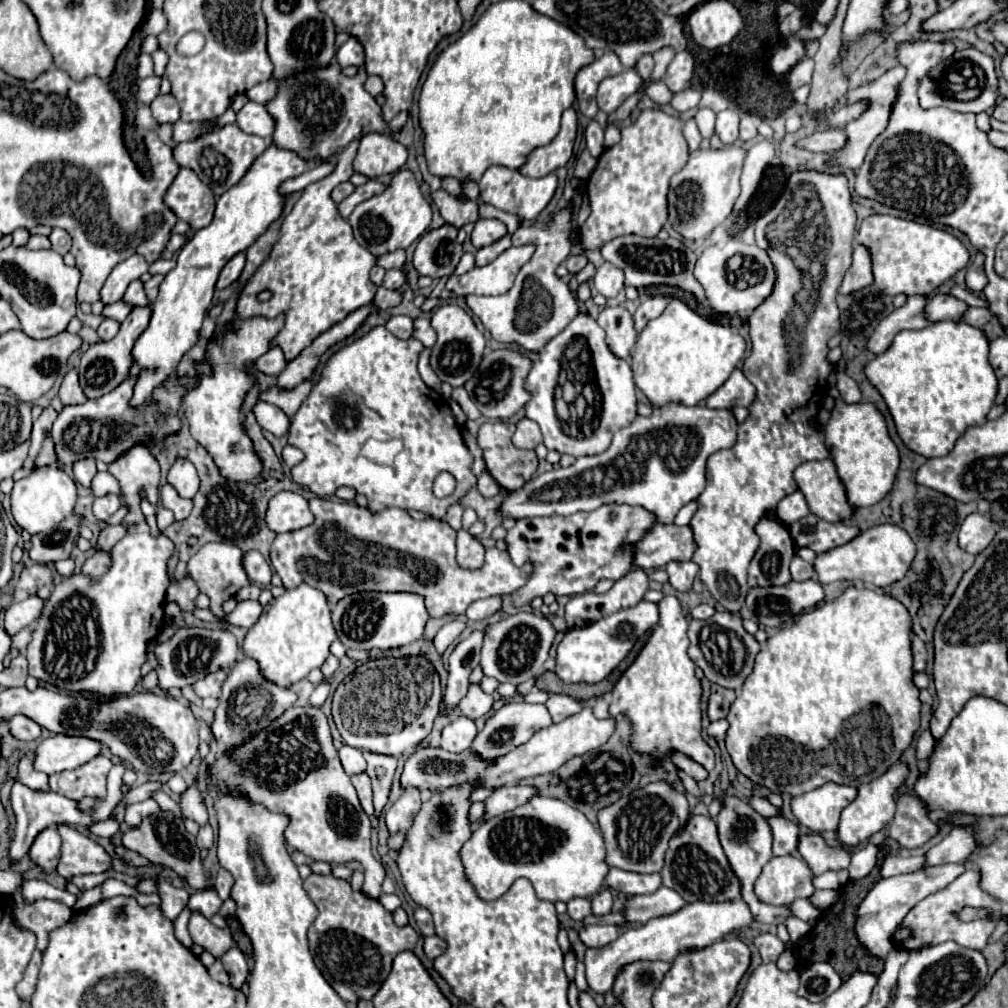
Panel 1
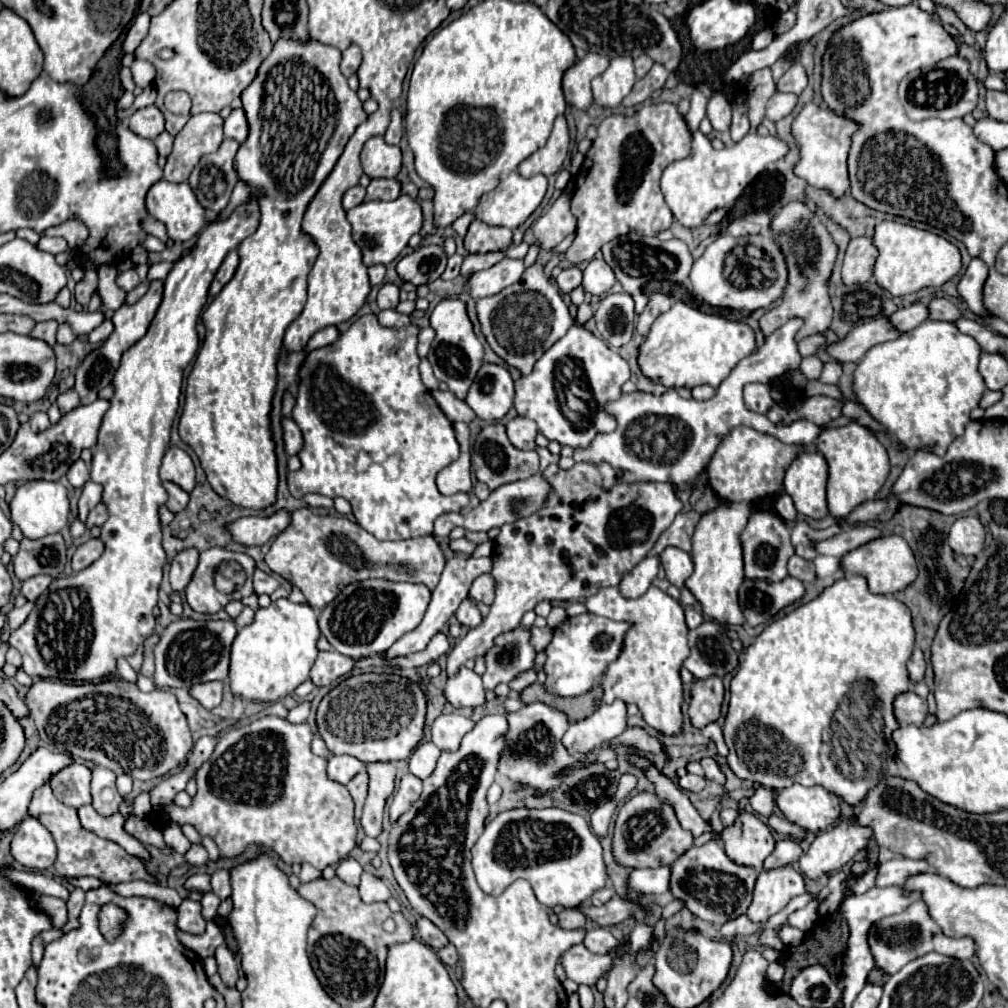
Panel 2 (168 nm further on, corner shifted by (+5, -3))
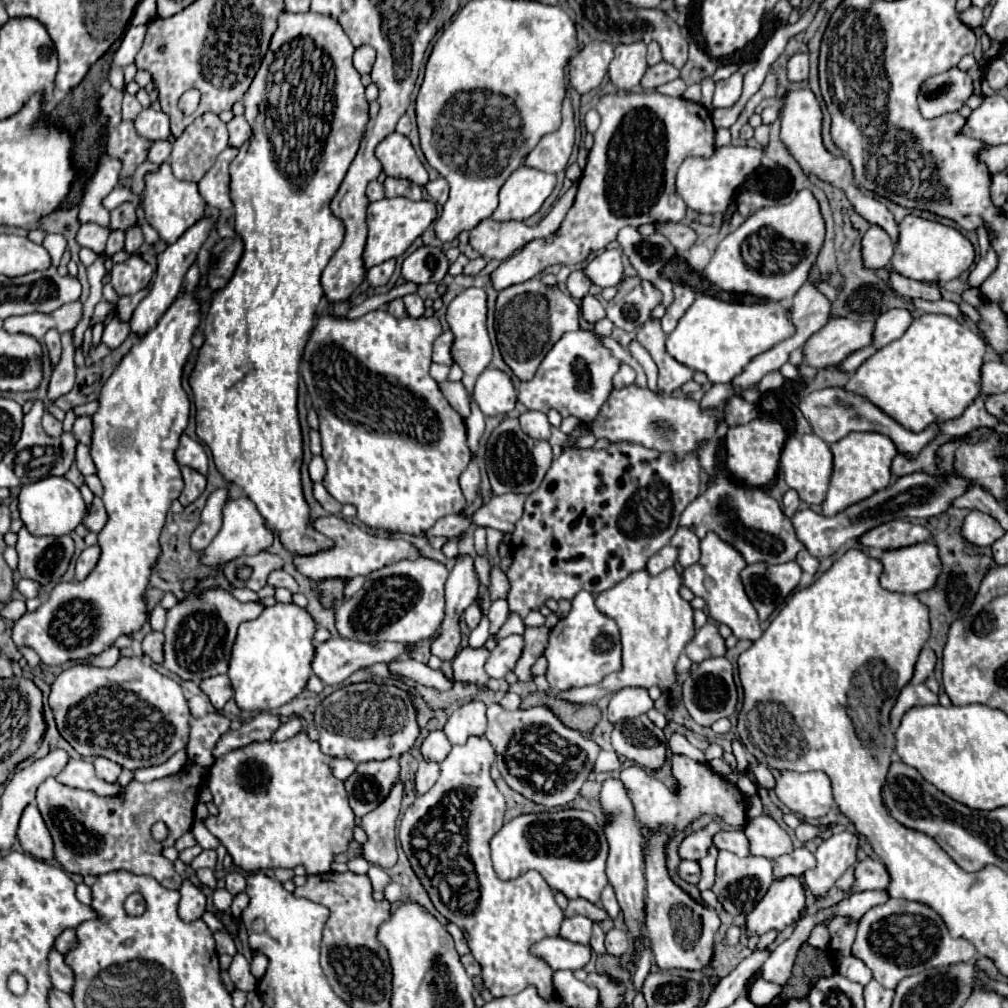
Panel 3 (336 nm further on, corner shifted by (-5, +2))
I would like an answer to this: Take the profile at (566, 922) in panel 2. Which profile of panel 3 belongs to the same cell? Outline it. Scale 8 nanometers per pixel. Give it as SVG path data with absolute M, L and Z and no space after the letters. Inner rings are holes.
M573 915L561 923L561 937L587 945L591 939L591 929L593 929L591 919L587 919L583 915Z

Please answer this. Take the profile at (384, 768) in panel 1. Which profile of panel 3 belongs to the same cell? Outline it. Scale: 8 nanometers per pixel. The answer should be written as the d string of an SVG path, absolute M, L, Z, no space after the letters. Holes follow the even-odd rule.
M397 781L387 799L363 817L363 829L369 835L365 843L363 857L373 863L389 869L397 863L397 849L395 849L395 815L399 815L403 797L403 783Z

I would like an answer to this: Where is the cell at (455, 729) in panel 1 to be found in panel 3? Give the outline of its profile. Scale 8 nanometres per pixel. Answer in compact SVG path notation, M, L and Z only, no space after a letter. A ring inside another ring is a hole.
M471 701L467 705L457 707L449 715L443 733L453 745L465 745L469 735L483 735L485 729L487 729L485 705L481 701Z

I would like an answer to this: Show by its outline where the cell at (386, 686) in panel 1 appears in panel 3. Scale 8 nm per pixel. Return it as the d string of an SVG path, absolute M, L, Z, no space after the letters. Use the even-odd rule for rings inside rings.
M373 681L353 683L333 691L315 711L321 751L331 757L347 757L355 763L381 761L401 757L411 751L419 737L417 711L411 693L395 685L379 685Z

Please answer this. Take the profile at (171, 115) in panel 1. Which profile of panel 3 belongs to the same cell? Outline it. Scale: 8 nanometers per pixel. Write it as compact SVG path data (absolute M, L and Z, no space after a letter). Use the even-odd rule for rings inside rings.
M147 107L137 115L135 129L137 129L137 133L141 137L145 137L149 141L167 139L171 135L171 131L169 131L169 115L155 109L155 107Z

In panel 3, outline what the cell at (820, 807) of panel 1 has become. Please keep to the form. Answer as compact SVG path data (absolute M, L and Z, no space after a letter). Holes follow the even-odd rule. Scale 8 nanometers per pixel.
M785 771L775 785L775 793L793 813L799 813L803 819L825 817L835 805L831 781L821 771Z

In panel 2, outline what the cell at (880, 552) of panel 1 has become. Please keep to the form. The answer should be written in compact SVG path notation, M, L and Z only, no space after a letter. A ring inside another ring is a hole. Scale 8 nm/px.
M883 536L883 538L871 540L865 546L859 546L857 550L845 554L841 560L841 566L847 572L865 576L865 580L869 582L869 590L873 594L897 594L899 590L905 590L915 580L915 574L917 574L915 556L901 536Z

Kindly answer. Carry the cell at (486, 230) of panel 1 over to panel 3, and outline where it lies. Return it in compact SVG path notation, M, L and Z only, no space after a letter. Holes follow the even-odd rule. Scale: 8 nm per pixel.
M485 219L471 229L469 243L485 259L503 261L509 259L515 251L523 249L535 237L537 237L537 229L527 227L521 221L497 223L493 219Z

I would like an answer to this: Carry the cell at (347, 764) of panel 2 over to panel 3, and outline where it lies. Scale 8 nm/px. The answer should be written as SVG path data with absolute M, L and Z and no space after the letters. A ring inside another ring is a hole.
M335 757L335 759L331 761L331 771L333 771L333 775L335 775L337 779L341 779L341 781L349 779L349 777L355 773L355 769L357 769L357 763L351 761L351 759Z

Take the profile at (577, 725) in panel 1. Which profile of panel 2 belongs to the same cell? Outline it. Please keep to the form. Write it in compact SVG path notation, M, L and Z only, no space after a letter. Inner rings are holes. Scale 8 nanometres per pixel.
M615 700L613 704L601 704L595 714L585 720L569 724L563 736L565 748L573 752L587 752L617 738L627 728L627 704Z

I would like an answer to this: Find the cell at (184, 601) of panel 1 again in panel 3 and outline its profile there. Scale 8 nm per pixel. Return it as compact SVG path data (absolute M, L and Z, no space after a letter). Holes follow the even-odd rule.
M217 489L211 493L211 497L205 503L205 509L201 513L201 525L191 535L191 549L195 553L201 553L219 533L221 529L221 511L227 501L227 489Z

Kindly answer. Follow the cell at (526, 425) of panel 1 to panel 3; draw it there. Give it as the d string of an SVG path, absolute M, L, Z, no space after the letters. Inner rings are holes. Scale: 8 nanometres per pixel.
M525 411L519 417L519 423L521 423L521 429L533 439L549 439L551 437L549 419L541 411Z

